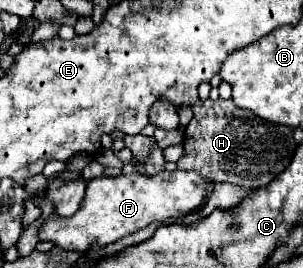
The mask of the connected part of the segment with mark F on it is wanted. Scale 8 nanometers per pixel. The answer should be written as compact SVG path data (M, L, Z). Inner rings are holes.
M159 171L151 177L147 175L119 175L119 177L99 177L87 183L87 193L81 209L73 217L49 215L39 227L37 237L41 241L53 241L57 247L67 251L87 251L93 247L109 245L149 223L167 223L195 211L205 197L211 193L211 183L195 171Z

